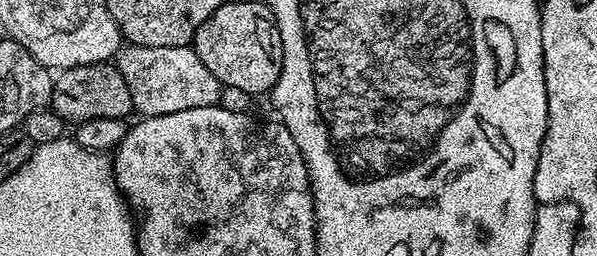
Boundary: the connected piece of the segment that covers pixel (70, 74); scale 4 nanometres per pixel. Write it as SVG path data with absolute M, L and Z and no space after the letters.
M106 62L58 71L51 83L49 106L67 124L80 124L98 118L127 120L135 110L133 96L129 96L129 87L125 85L125 76L121 76L118 68Z

